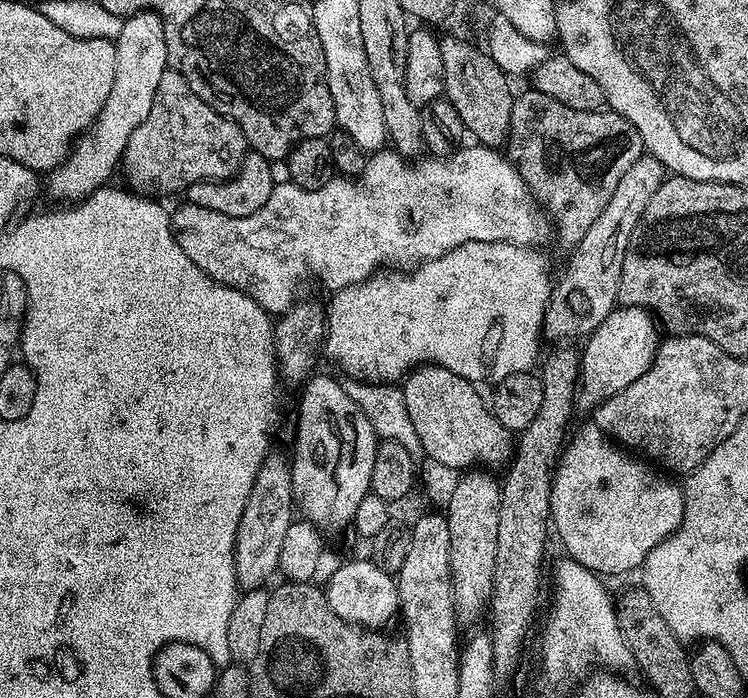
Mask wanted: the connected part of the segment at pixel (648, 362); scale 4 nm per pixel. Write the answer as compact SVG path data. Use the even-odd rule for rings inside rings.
M634 304L613 308L612 313L583 341L584 352L582 348L582 357L578 364L583 391L585 388L590 395L596 396L595 398L607 398L626 390L630 382L638 382L638 378L642 378L642 374L650 370L656 350L662 343L662 335L660 336L659 330L656 329L656 322L658 323L657 317L649 309L639 308Z

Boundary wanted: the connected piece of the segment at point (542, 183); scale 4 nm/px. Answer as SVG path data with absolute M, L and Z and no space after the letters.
M527 90L512 101L510 126L506 141L506 155L520 171L520 176L528 186L529 193L541 209L552 212L556 219L556 232L568 243L575 246L582 234L602 214L610 194L618 190L618 182L630 166L634 166L646 149L642 134L622 114L611 110L574 110L554 98L535 90Z

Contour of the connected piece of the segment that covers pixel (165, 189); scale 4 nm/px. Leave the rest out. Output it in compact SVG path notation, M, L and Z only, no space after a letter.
M170 66L158 81L158 90L154 90L150 114L126 142L122 176L124 172L133 193L164 197L171 192L183 193L201 182L227 181L236 175L245 155L246 141L240 127L198 98L190 90L190 82Z

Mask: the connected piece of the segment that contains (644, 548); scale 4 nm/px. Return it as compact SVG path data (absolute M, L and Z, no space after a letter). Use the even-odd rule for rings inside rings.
M594 422L584 424L576 433L571 433L565 443L552 477L551 523L554 532L560 535L564 548L571 559L601 577L624 576L643 565L650 550L672 532L677 532L684 517L684 493L681 485L671 484L664 476L647 468L643 459L635 460L608 433L603 432Z

